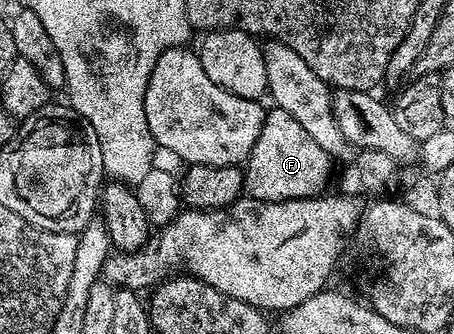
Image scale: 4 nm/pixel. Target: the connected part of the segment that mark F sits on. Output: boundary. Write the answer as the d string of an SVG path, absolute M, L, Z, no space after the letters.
M274 106L266 110L263 129L259 129L259 137L243 164L243 187L248 198L268 203L311 199L328 188L325 186L329 183L329 163L330 155L315 145L311 133L307 133L291 113Z

